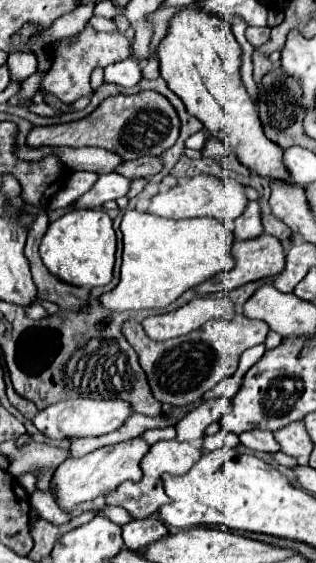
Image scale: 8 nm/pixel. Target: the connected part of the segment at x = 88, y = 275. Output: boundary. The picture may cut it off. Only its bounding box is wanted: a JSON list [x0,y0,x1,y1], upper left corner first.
[39,209,115,289]

